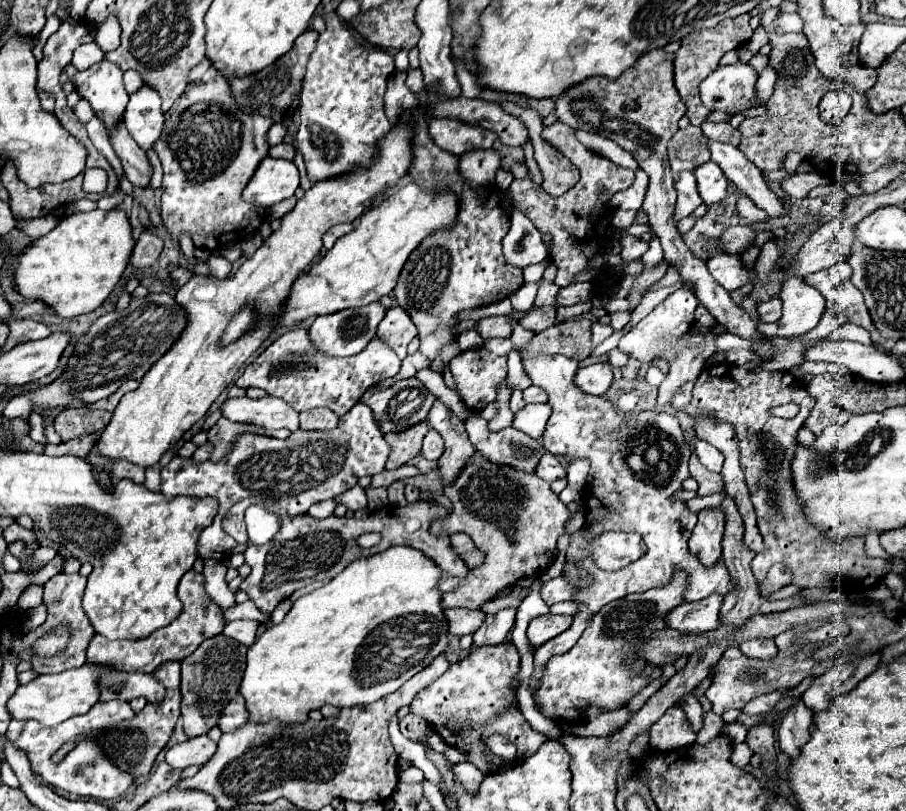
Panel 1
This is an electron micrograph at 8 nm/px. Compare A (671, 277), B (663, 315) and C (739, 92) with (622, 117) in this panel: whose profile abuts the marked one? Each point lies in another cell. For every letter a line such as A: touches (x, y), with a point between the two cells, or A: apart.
A: touches (675, 269)
B: touches (695, 295)
C: apart

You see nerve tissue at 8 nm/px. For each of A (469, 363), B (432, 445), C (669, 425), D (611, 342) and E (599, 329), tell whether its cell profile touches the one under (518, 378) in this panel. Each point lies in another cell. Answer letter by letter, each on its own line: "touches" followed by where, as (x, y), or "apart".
A: touches (506, 368)
B: apart
C: touches (523, 368)
D: apart
E: apart

